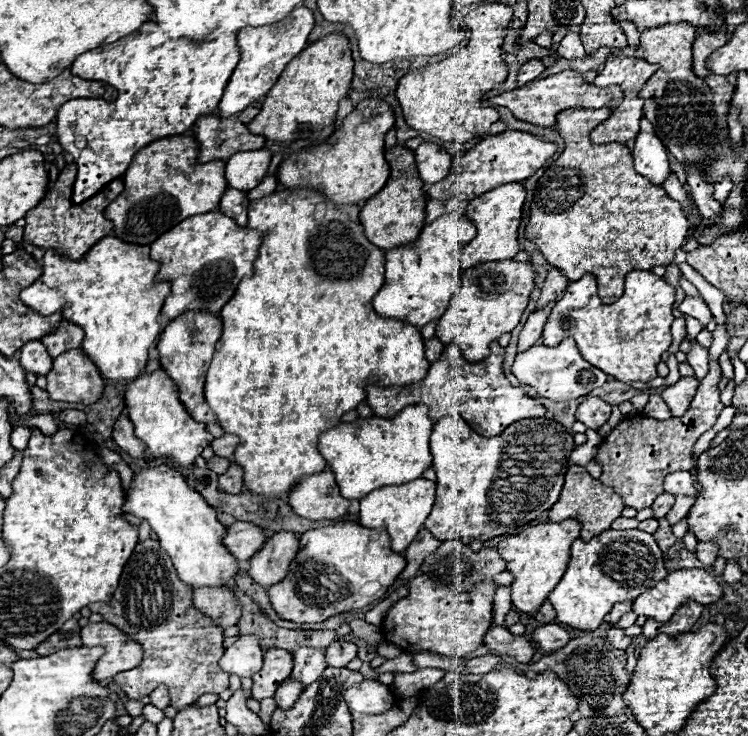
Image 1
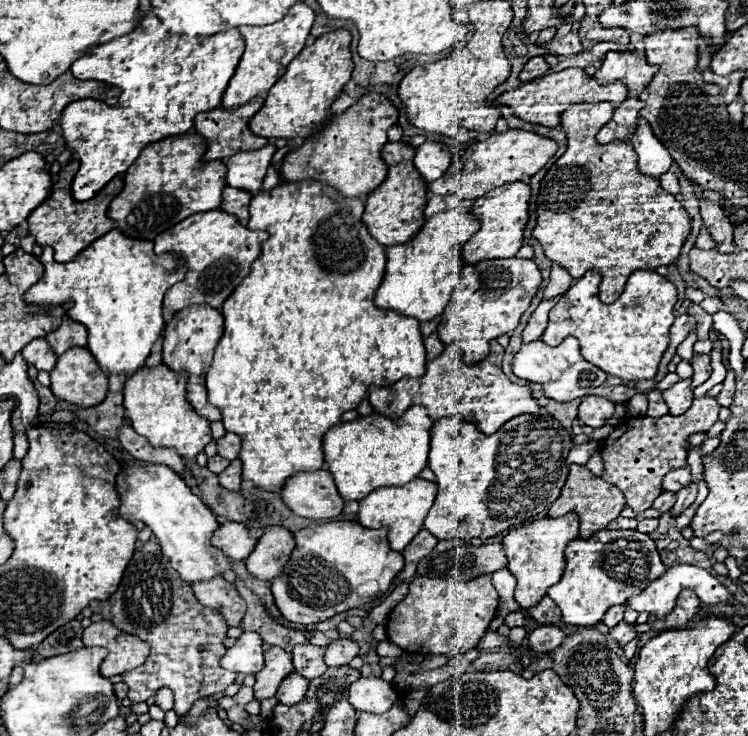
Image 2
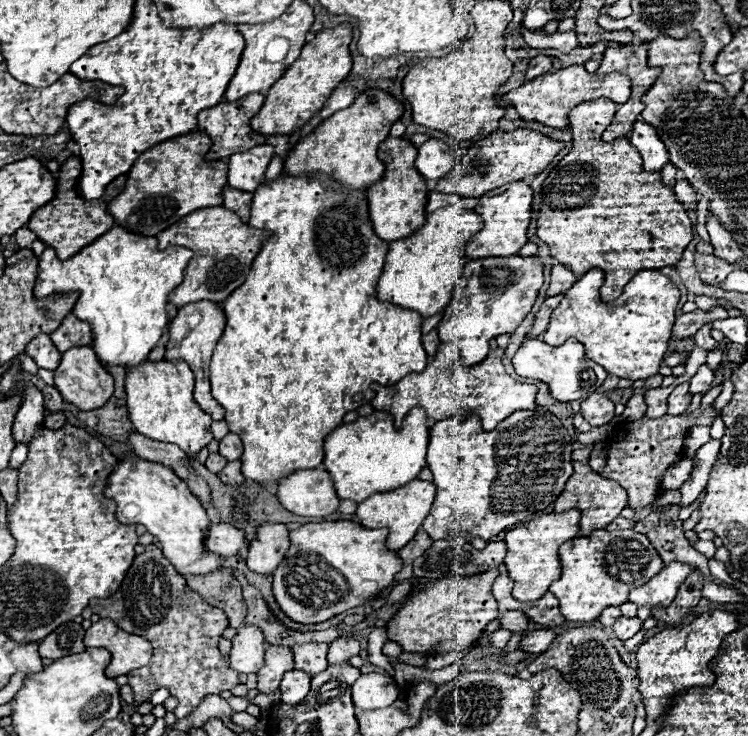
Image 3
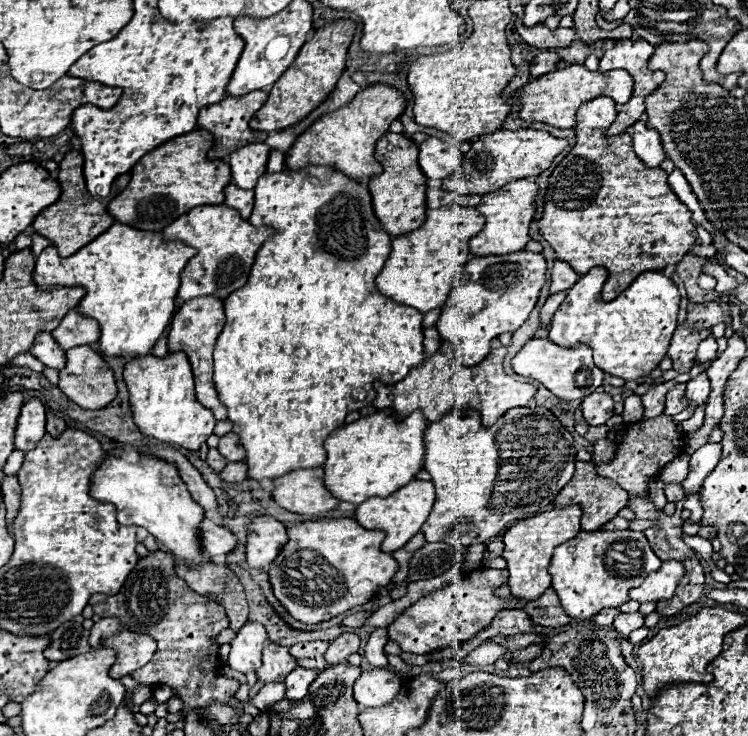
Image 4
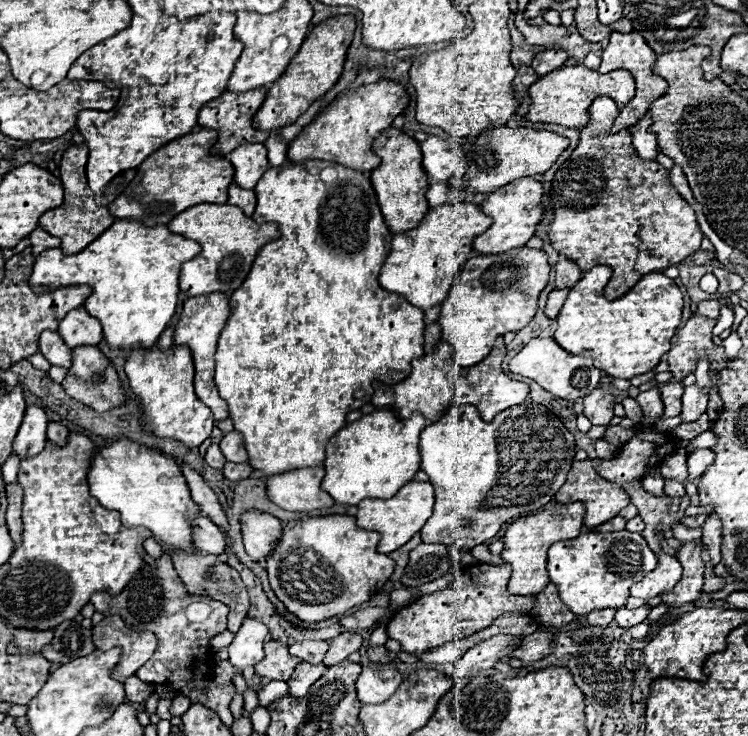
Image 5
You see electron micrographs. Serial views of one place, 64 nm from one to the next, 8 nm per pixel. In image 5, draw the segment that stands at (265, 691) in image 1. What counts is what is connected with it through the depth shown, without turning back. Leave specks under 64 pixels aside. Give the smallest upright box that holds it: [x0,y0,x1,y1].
[256,640,302,680]

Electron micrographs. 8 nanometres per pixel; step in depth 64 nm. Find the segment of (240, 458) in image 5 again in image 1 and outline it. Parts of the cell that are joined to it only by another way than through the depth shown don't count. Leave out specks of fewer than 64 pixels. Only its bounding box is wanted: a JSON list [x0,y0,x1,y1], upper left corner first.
[210,434,240,460]

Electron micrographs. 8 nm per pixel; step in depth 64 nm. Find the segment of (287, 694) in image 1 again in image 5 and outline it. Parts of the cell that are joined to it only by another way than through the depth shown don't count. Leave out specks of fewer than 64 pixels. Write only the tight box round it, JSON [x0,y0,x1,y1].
[288,662,328,698]

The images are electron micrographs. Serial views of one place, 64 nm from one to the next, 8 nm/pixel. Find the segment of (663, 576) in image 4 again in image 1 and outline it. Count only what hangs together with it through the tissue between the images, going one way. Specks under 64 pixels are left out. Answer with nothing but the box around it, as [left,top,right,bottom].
[632,568,724,622]

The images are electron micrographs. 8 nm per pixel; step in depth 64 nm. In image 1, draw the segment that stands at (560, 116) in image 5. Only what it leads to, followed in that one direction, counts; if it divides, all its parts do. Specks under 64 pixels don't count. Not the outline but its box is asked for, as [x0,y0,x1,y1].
[488,70,622,128]

